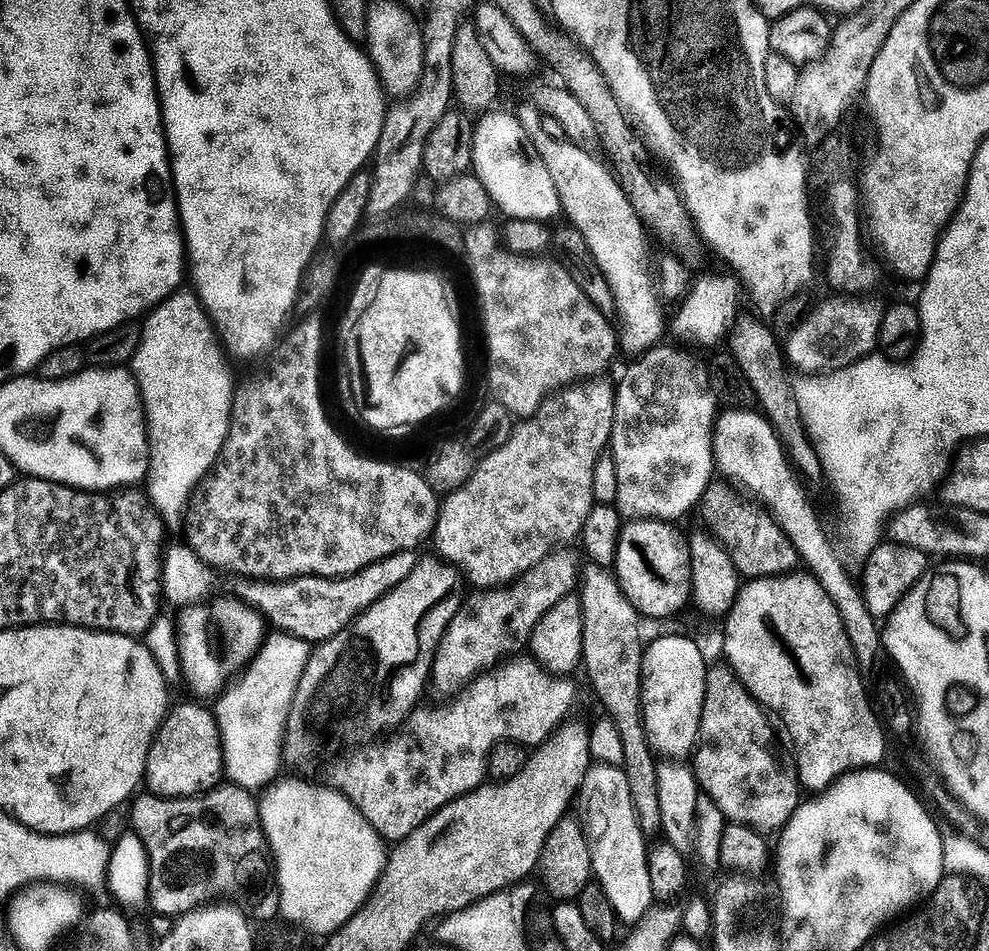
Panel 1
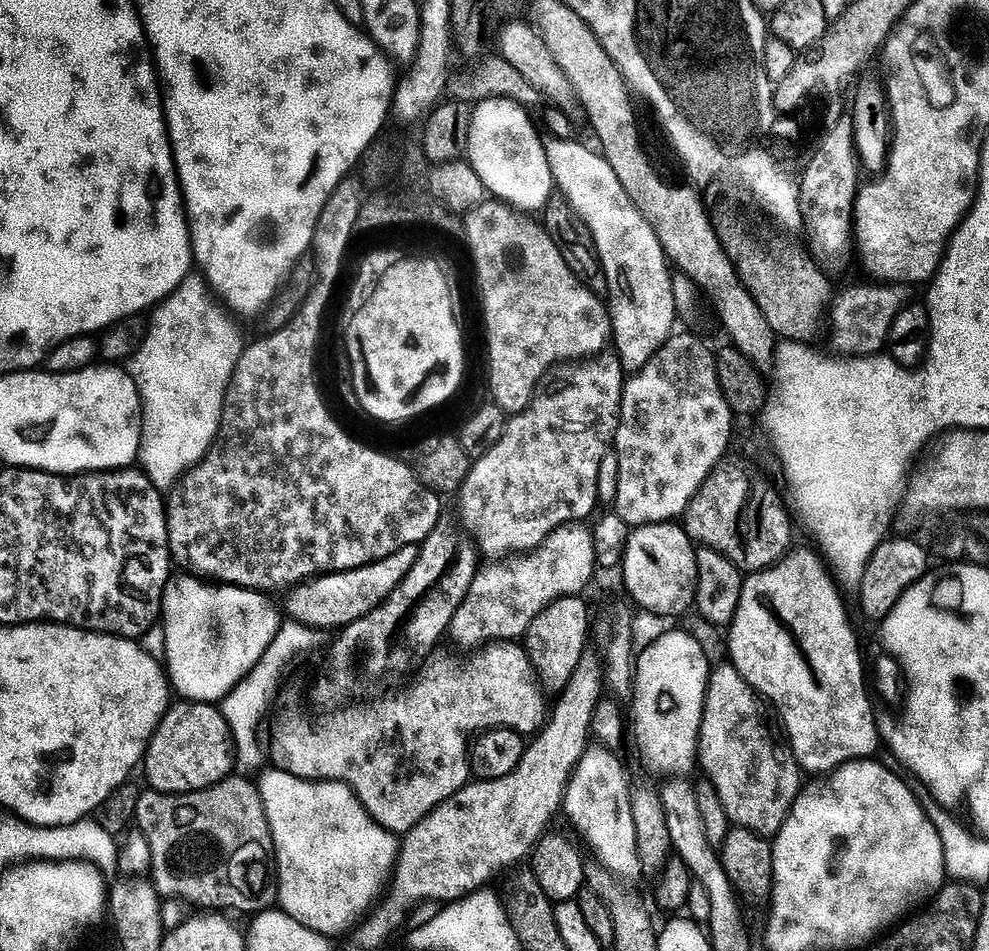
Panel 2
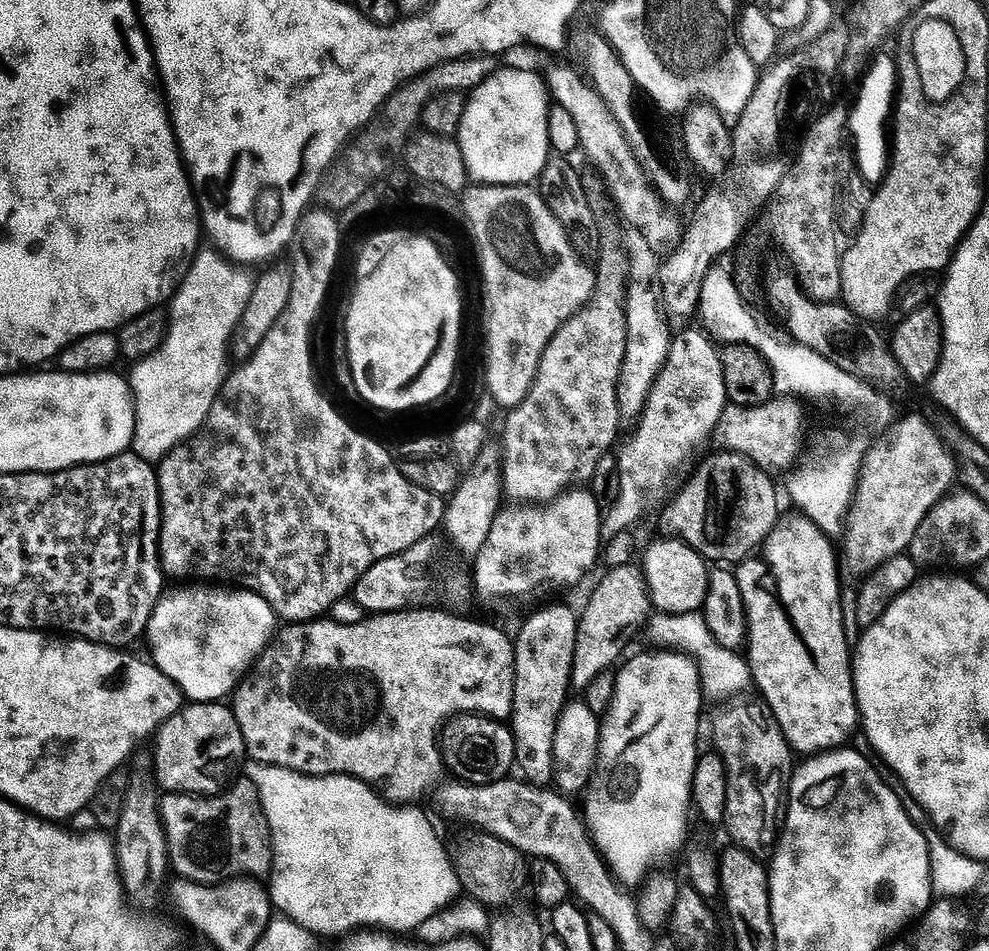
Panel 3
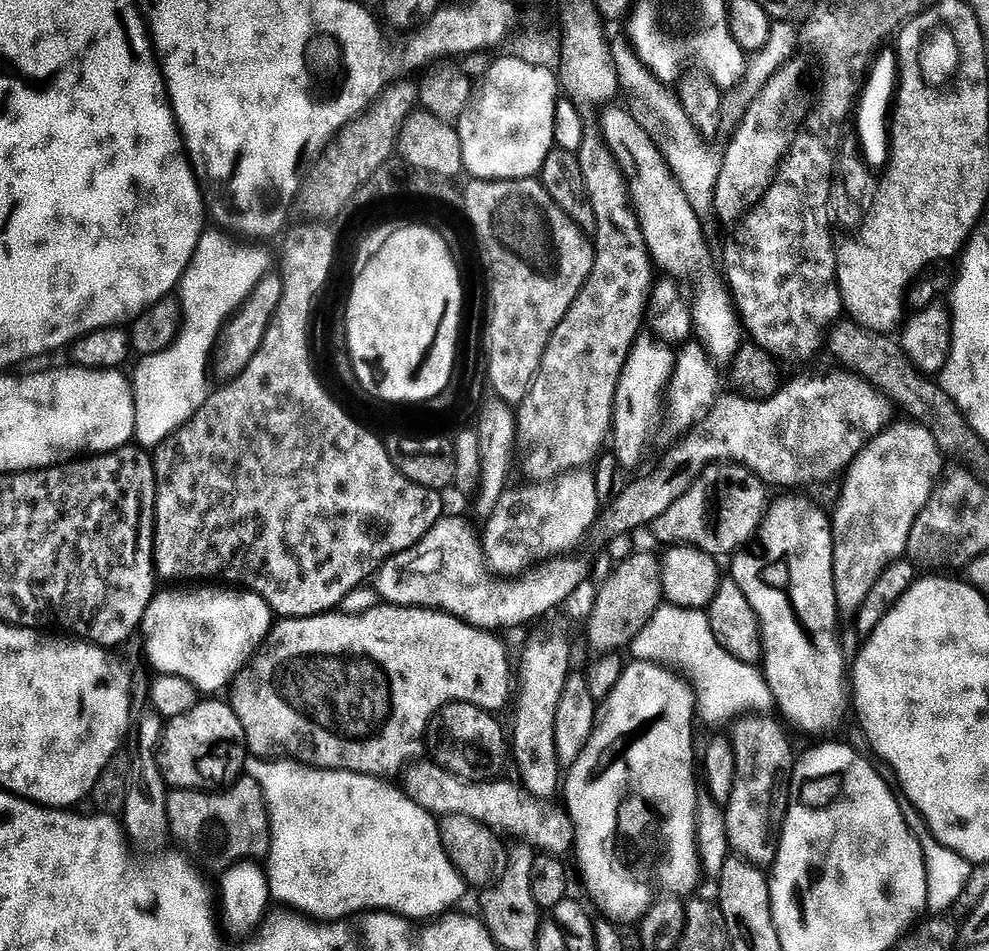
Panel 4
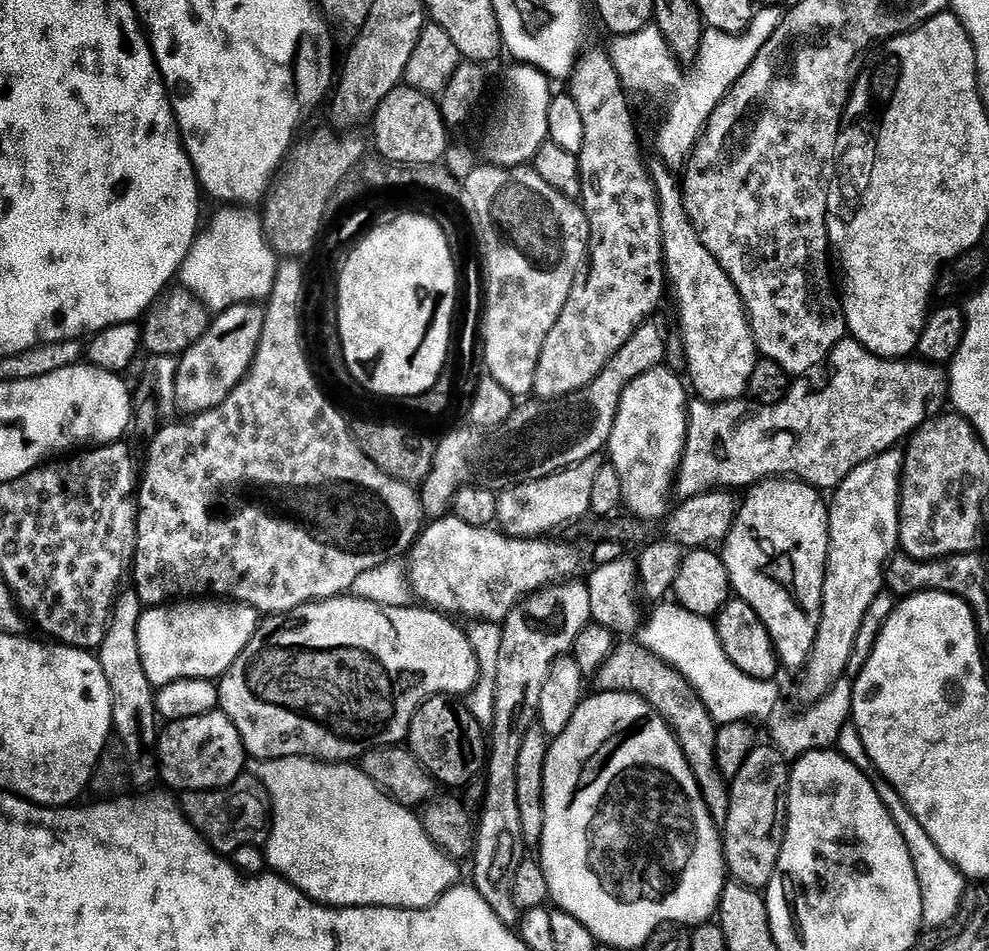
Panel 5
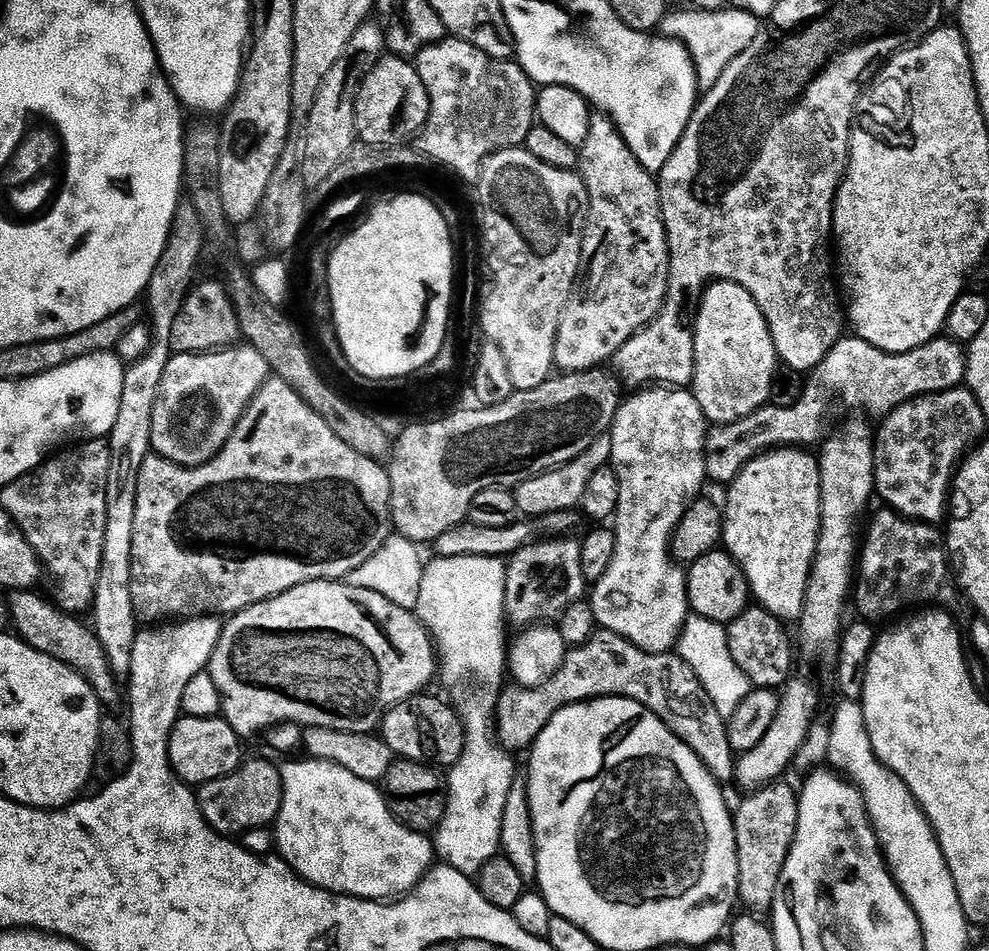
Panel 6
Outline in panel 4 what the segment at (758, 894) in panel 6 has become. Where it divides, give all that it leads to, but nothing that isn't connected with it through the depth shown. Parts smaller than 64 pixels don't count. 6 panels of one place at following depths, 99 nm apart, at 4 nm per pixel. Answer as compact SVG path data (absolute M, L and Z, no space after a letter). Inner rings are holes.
M768 714L740 718L731 725L730 739L736 754L734 790L724 808L730 849L761 870L771 869L780 854L780 835L788 813L788 789L792 786L794 755L779 724Z

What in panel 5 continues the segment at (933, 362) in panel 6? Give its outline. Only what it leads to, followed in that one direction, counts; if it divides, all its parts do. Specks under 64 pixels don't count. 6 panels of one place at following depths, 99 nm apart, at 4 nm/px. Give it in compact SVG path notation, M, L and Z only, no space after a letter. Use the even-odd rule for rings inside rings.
M845 338L835 344L822 364L795 377L784 400L775 404L747 404L744 398L721 404L693 399L688 406L688 437L675 491L687 498L709 490L747 490L769 478L795 478L813 488L835 490L860 463L893 449L899 440L907 441L933 410L943 409L940 407L950 396L950 376L941 368L939 363L929 364L923 358L890 360L876 356L856 340Z

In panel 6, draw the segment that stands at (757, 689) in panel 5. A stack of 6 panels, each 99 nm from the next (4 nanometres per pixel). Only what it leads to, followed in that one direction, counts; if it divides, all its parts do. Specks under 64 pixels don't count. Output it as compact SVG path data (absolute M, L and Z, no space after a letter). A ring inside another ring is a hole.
M693 615L680 631L678 653L690 664L690 669L694 670L699 683L705 687L705 693L713 700L719 714L725 718L738 710L742 698L746 698L753 689L752 683L748 681L746 674L742 674L742 670L738 670L738 662L734 662L730 654L728 629L723 624Z

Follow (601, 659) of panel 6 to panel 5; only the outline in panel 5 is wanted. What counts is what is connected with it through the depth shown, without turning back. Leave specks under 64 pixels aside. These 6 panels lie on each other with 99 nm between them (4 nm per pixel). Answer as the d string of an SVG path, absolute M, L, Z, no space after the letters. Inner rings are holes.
M639 641L620 643L610 652L606 661L600 666L597 671L598 678L597 687L601 691L609 692L634 692L643 697L649 705L651 705L661 717L669 724L669 727L674 732L676 740L680 744L680 749L683 756L687 760L687 764L691 768L691 772L698 782L700 793L703 800L707 804L707 808L712 814L712 820L718 826L722 826L729 816L729 783L720 773L717 766L717 723L713 719L709 711L706 710L705 704L700 696L692 688L692 684L685 678L676 668L671 667L664 660L658 658L653 652Z

